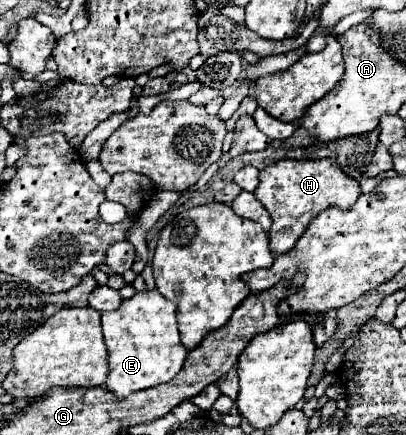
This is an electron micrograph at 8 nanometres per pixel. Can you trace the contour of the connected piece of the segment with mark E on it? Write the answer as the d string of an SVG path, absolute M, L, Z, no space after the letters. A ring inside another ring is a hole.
M155 289L135 293L135 297L123 301L119 309L103 313L103 337L109 353L109 375L103 385L107 391L123 399L129 393L169 383L181 371L187 349L179 341L175 309L175 303L163 299Z

